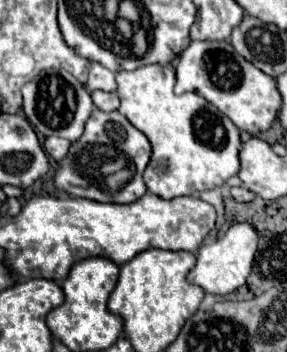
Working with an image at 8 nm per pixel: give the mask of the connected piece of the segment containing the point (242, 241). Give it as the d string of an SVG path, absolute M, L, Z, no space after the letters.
M235 224L227 230L227 234L219 236L213 244L205 244L197 252L197 264L187 274L187 280L195 286L201 286L207 294L225 296L241 288L251 272L251 264L257 252L257 232L249 224Z

